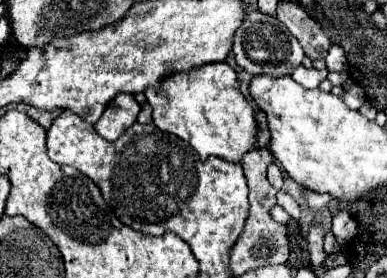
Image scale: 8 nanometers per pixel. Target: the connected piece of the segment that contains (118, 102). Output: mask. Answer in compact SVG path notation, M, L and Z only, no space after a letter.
M120 93L106 107L104 115L94 125L96 131L108 139L116 141L128 127L136 123L136 117L140 113L140 105L130 93Z

